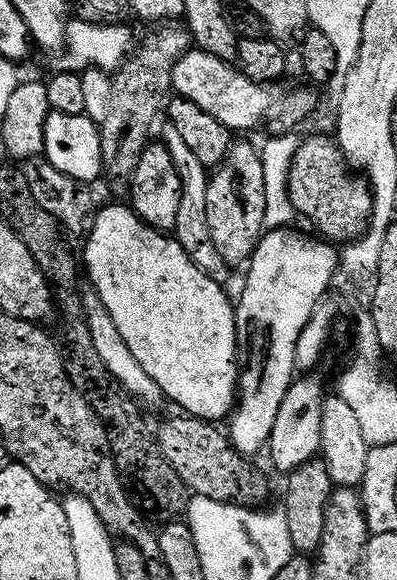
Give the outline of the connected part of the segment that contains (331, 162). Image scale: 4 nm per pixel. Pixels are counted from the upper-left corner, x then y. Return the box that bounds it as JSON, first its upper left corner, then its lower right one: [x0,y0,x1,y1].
[287,135,372,243]

